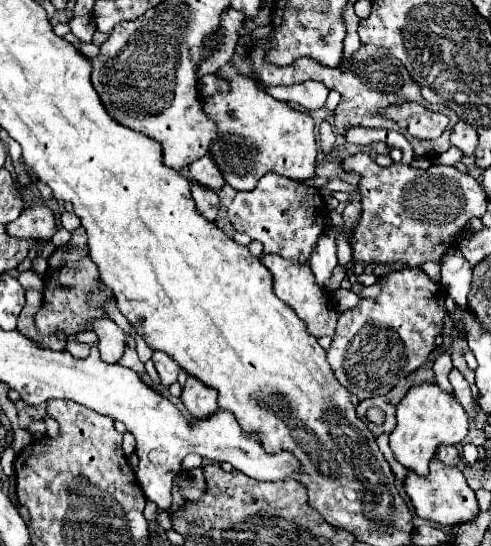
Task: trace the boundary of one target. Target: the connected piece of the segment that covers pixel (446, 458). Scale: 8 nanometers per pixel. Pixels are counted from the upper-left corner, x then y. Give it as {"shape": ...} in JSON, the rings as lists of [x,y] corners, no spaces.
{"shape":[[[443,445],[443,447],[439,447],[439,451],[437,451],[437,459],[439,459],[441,463],[449,465],[449,467],[455,467],[455,465],[461,461],[461,455],[459,455],[459,451],[457,451],[453,445]]]}

